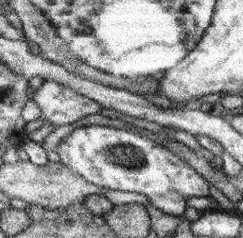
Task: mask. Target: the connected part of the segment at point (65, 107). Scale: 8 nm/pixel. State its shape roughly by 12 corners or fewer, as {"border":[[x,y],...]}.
{"border":[[57,81],[33,93],[54,126],[96,115],[103,105]]}

